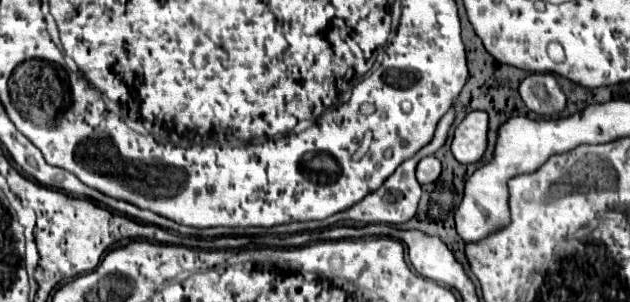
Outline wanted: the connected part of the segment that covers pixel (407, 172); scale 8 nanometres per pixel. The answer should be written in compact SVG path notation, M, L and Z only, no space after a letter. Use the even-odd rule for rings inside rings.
M450 108L450 112L446 112L446 116L438 122L438 128L434 132L434 138L430 140L430 144L426 144L422 150L418 150L412 158L404 160L396 172L382 184L382 188L370 192L366 198L362 198L358 204L350 206L348 210L342 210L326 220L316 220L316 222L302 222L302 224L308 224L308 228L326 228L326 226L334 226L336 222L340 220L354 220L354 222L364 222L364 224L404 224L408 222L414 214L416 214L416 206L418 206L418 200L420 200L420 194L422 194L422 188L414 176L414 166L424 158L424 156L432 156L444 142L446 142L446 136L448 136L448 128L454 120L454 108Z

